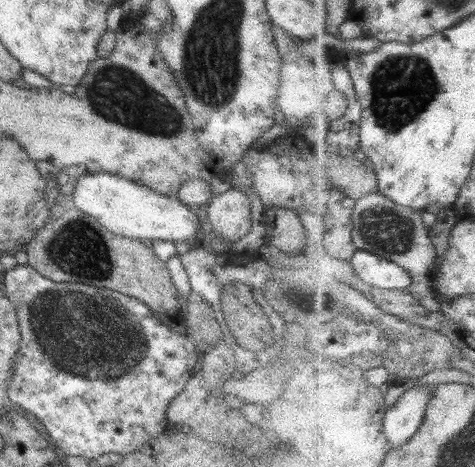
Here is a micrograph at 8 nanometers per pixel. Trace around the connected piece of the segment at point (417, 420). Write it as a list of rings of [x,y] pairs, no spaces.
[[[419,385],[402,393],[387,409],[384,433],[393,449],[406,445],[424,423],[426,410],[434,392],[434,385]]]

